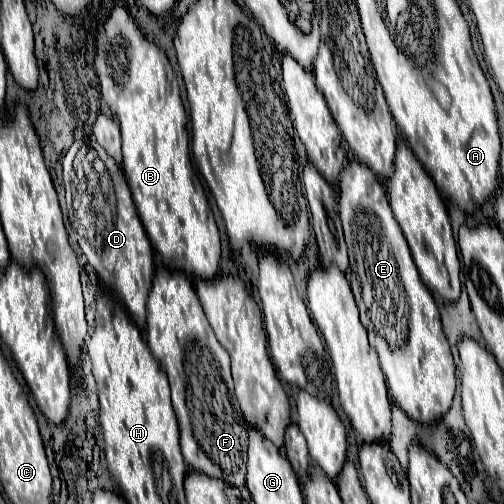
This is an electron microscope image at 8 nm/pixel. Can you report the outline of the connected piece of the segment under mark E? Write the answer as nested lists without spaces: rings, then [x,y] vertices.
[[[352,159],[346,163],[340,175],[340,219],[344,227],[344,237],[348,243],[350,255],[350,285],[360,309],[360,321],[368,331],[368,341],[376,349],[380,367],[386,377],[390,399],[412,419],[424,425],[438,421],[442,415],[448,413],[454,397],[456,377],[454,377],[454,359],[446,341],[446,335],[440,325],[440,313],[436,307],[434,297],[420,281],[420,275],[414,267],[408,243],[392,215],[388,205],[388,197],[378,183],[376,175],[366,169],[366,165]]]

